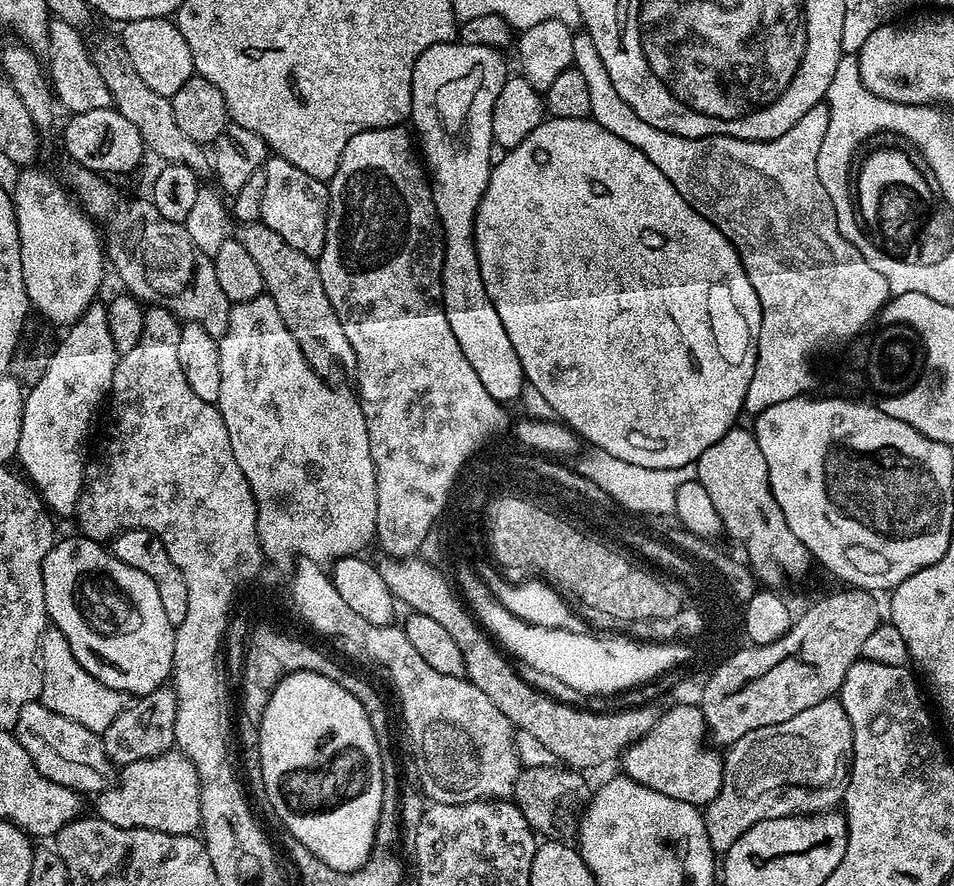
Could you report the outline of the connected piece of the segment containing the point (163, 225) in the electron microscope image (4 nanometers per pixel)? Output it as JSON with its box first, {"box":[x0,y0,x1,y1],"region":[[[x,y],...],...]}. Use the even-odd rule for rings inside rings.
{"box":[66,166,232,338],"region":[[[79,166],[71,170],[66,184],[73,197],[93,221],[108,223],[102,228],[106,237],[106,256],[111,271],[113,268],[128,287],[125,289],[145,305],[164,308],[181,322],[202,326],[206,334],[217,338],[224,336],[232,304],[226,294],[222,294],[222,286],[218,286],[212,257],[198,250],[184,225],[162,218],[151,199],[120,200],[119,194],[99,172]]]}

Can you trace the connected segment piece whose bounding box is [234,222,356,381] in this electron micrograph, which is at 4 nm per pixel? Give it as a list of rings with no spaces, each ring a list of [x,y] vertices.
[[[262,222],[240,224],[237,229],[235,239],[240,240],[243,249],[250,253],[250,258],[254,258],[262,273],[264,292],[272,299],[274,306],[278,306],[278,314],[282,314],[286,330],[294,334],[312,369],[327,381],[331,381],[340,368],[355,369],[356,359],[350,338],[346,338],[346,330],[342,330],[342,322],[338,322],[338,314],[334,314],[334,306],[330,306],[330,298],[326,298],[326,290],[322,290],[317,261],[294,250],[294,246],[287,244]]]

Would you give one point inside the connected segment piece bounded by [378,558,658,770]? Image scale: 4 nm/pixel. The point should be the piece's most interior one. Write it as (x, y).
(579, 739)

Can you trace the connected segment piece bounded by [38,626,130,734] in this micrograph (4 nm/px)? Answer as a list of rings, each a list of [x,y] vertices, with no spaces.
[[[51,626],[45,628],[40,639],[38,659],[42,672],[39,701],[50,710],[54,710],[54,714],[62,714],[62,718],[70,718],[70,722],[78,722],[86,726],[86,730],[103,734],[110,722],[114,722],[114,718],[118,718],[118,714],[122,714],[122,710],[128,707],[130,700],[125,693],[98,682],[86,670],[82,670],[62,630]]]

